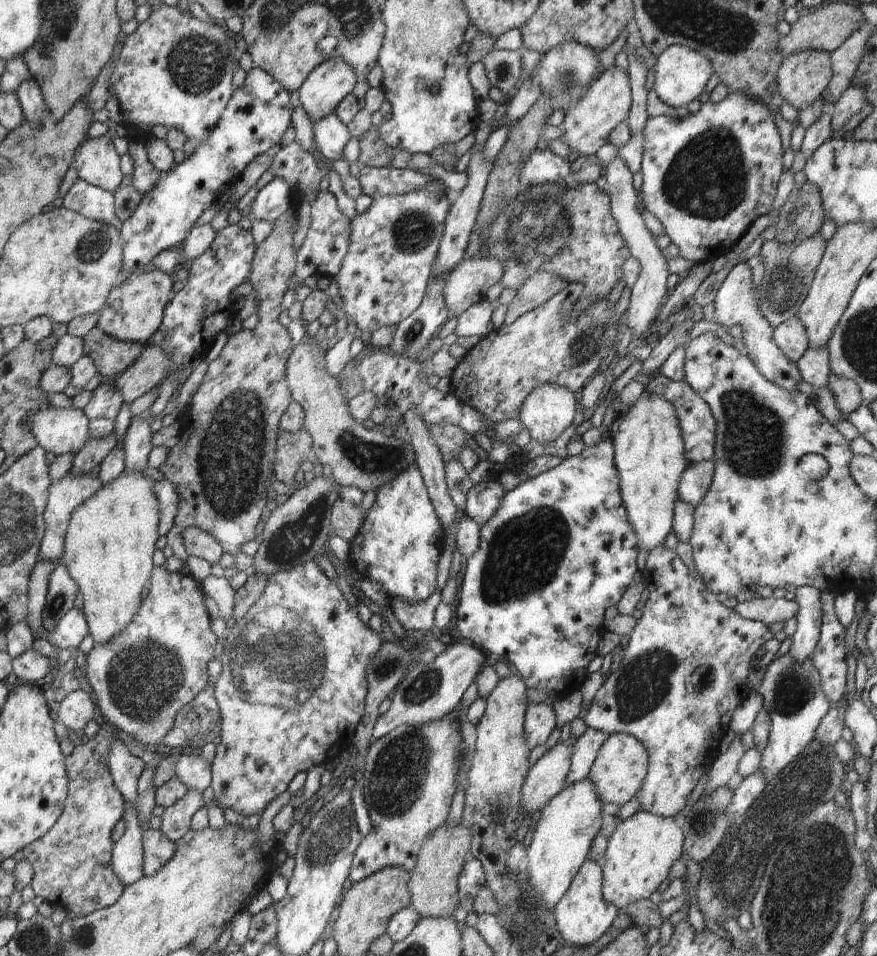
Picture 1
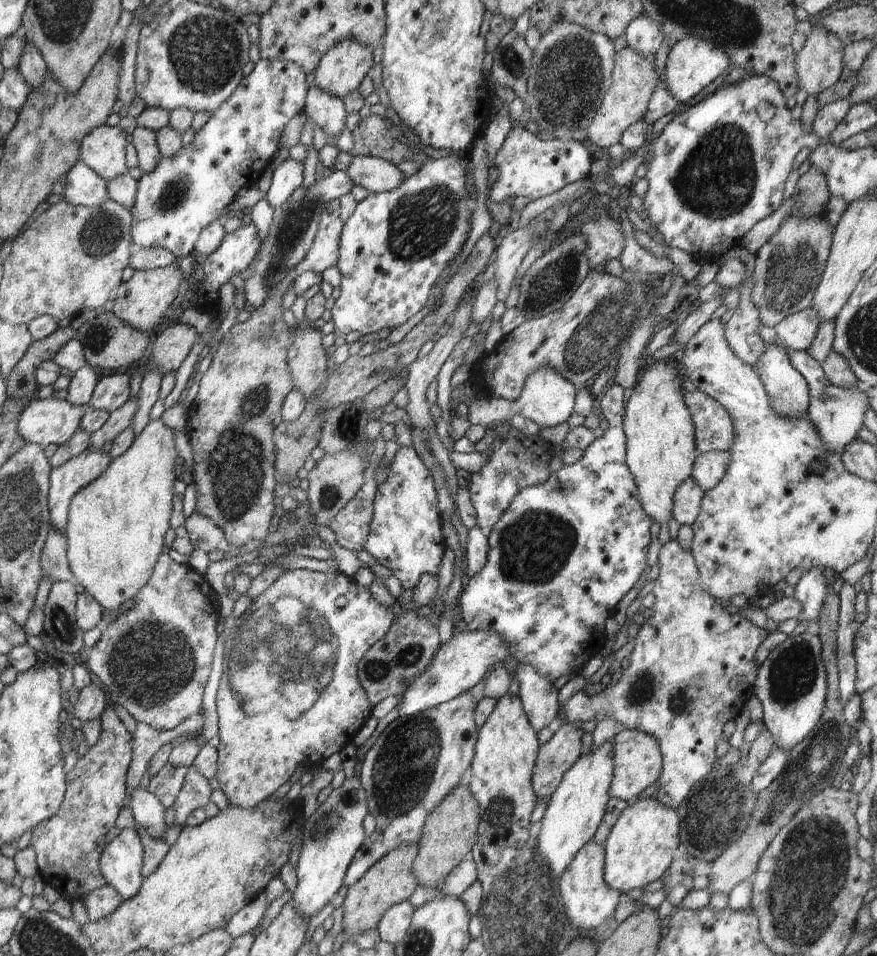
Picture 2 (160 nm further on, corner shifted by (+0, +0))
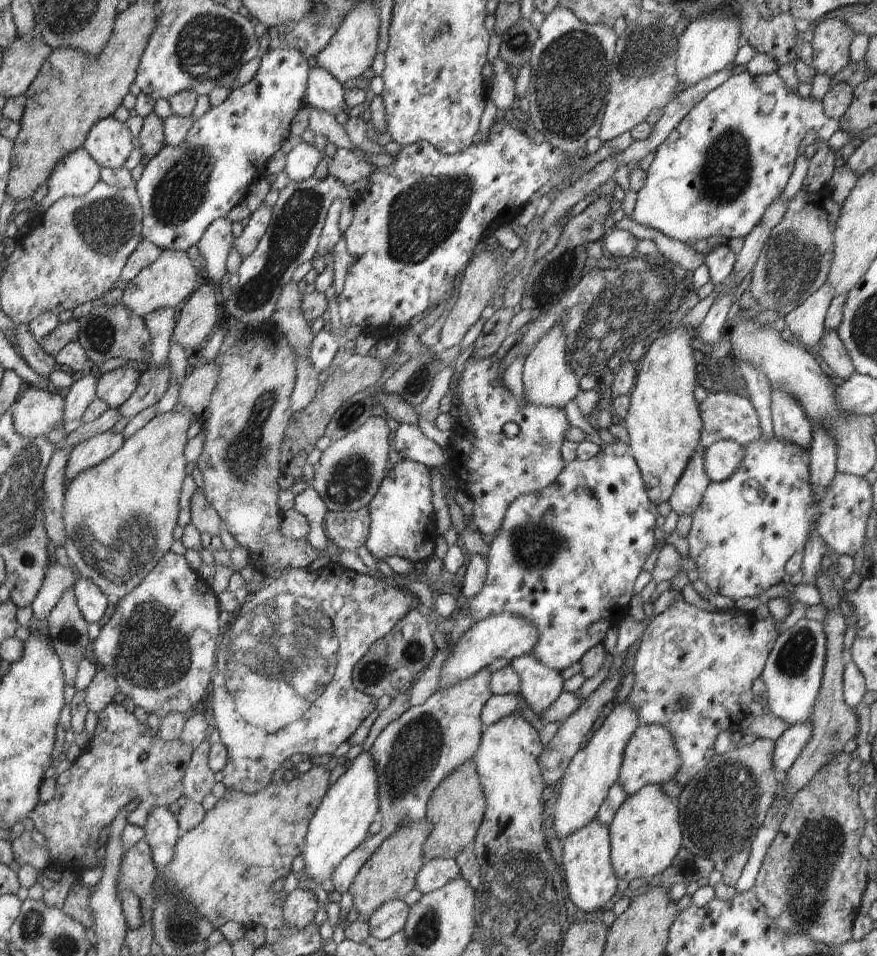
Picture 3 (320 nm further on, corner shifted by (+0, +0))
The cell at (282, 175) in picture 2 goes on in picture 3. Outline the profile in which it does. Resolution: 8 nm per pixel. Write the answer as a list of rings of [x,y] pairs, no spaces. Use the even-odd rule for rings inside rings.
[[[303,141],[301,144],[294,146],[286,156],[284,172],[290,182],[304,182],[312,178],[318,162],[322,159],[322,154],[316,150],[314,145]]]

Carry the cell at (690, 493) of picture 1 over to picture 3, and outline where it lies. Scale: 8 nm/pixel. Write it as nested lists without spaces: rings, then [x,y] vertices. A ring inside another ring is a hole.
[[[719,440],[703,450],[706,474],[711,482],[726,480],[740,466],[745,448],[733,440]]]

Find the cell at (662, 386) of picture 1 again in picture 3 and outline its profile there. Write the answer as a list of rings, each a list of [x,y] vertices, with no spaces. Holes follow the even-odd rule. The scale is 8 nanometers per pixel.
[[[734,392],[710,393],[702,403],[698,405],[703,422],[700,444],[706,448],[719,440],[733,440],[746,447],[752,441],[758,440],[761,434],[761,426],[757,410],[746,397],[741,397]]]

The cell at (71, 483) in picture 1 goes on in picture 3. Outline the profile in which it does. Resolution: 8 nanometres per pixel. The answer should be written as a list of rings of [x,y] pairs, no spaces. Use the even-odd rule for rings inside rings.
[[[112,429],[88,438],[80,442],[68,454],[68,462],[64,468],[65,487],[80,476],[80,472],[88,472],[90,468],[96,468],[104,460],[108,460],[115,452],[122,448],[124,436],[120,432],[112,432]]]

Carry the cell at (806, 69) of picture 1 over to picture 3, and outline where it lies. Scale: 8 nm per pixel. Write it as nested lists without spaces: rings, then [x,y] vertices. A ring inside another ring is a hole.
[[[842,17],[828,18],[815,26],[811,44],[813,75],[840,72],[851,60],[849,46],[853,41],[853,30]]]

